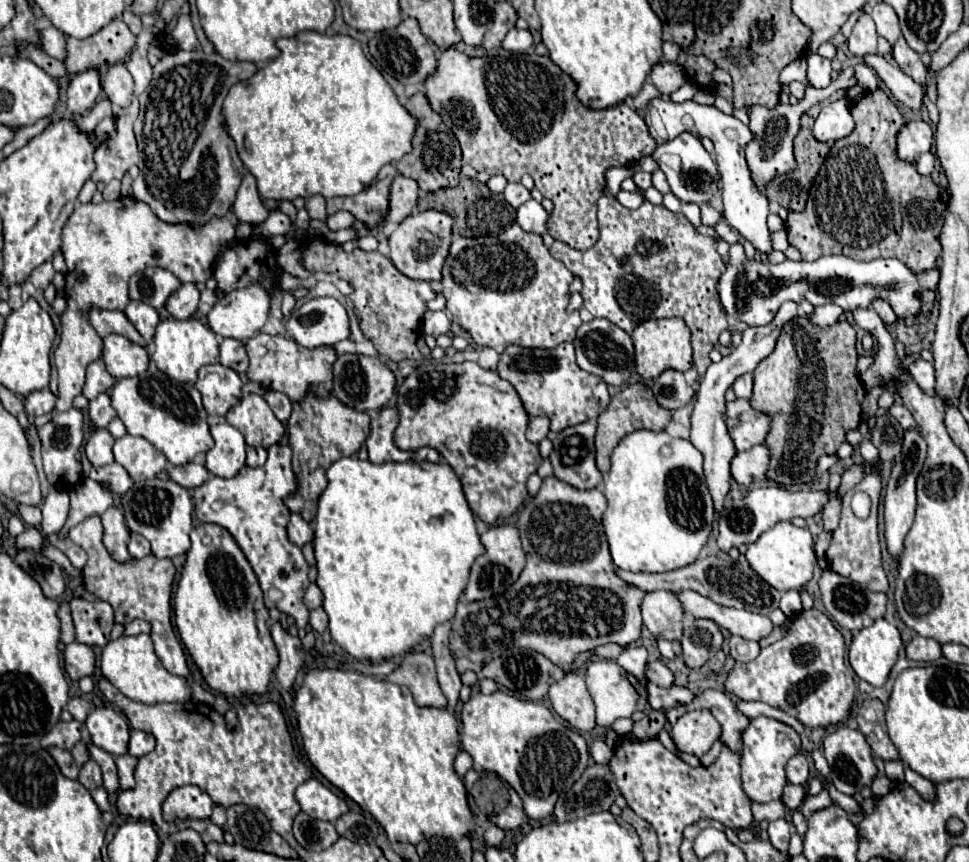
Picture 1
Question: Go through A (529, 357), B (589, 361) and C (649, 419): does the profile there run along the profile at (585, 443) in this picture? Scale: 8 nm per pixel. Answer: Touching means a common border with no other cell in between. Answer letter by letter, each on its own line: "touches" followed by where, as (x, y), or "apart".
A: touches (574, 424)
B: apart
C: touches (595, 450)

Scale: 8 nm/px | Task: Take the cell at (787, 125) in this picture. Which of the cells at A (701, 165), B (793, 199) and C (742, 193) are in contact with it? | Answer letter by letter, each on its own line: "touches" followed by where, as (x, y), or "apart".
A: apart
B: touches (793, 156)
C: touches (746, 159)

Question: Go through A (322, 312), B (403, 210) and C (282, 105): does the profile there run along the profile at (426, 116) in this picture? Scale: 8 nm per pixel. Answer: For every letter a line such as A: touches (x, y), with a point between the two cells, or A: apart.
A: apart
B: touches (412, 179)
C: touches (412, 134)

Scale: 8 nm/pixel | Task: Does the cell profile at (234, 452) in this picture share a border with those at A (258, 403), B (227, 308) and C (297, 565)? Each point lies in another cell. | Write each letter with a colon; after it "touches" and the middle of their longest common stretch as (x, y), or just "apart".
A: touches (236, 429)
B: apart
C: touches (225, 477)

